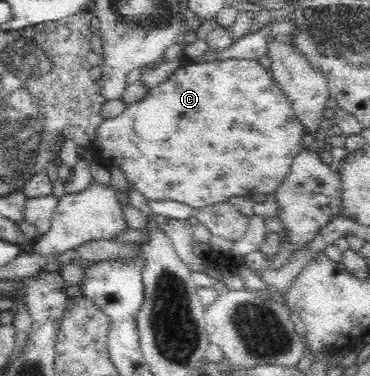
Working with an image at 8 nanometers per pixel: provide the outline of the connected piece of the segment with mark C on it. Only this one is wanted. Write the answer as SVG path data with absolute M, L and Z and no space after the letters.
M215 59L204 62L193 61L187 65L181 65L167 80L154 88L148 89L139 101L126 107L118 116L112 119L104 119L96 130L96 140L91 143L96 162L107 165L109 169L111 169L111 166L121 168L127 182L143 193L147 200L172 200L183 203L193 210L228 202L232 197L252 197L258 193L264 193L266 196L274 195L287 178L287 174L290 173L295 156L303 149L303 136L307 133L299 118L294 114L294 109L287 94L274 81L272 74L258 60L248 59Z

